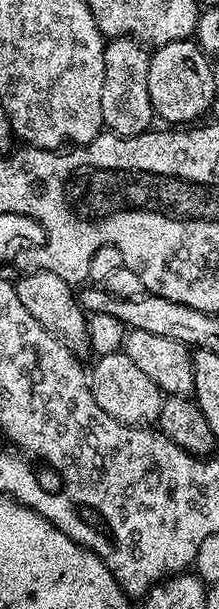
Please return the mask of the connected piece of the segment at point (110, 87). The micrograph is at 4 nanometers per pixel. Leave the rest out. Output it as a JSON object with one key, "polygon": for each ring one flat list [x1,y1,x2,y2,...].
{"polygon":[[116,37,105,45,103,76,103,125,117,136,138,136,141,132,150,131,152,120,155,120,151,90,147,86,149,73,148,49,132,37]]}

